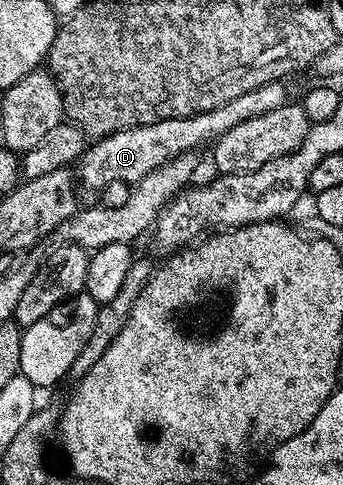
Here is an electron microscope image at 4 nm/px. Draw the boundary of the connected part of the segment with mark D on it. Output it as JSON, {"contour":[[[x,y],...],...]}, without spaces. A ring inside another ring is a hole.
{"contour":[[[282,81],[270,82],[229,100],[216,110],[196,114],[193,118],[160,118],[151,120],[148,126],[131,124],[126,128],[116,128],[112,134],[106,134],[90,143],[89,149],[81,158],[83,178],[91,186],[107,186],[110,182],[139,182],[146,174],[161,168],[172,158],[190,155],[206,142],[207,145],[214,143],[226,130],[237,128],[237,124],[249,120],[250,117],[262,116],[275,108],[281,108],[289,98],[283,86],[286,85]]]}

